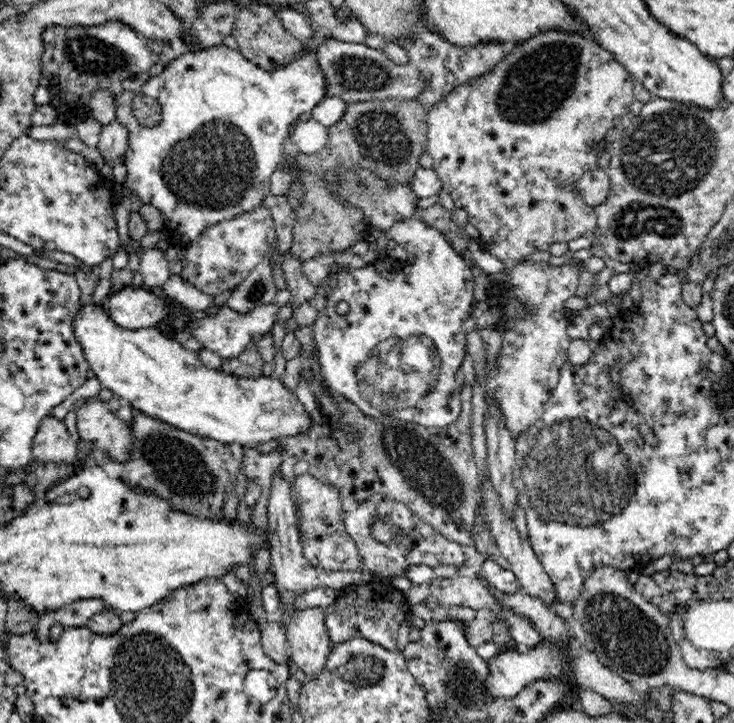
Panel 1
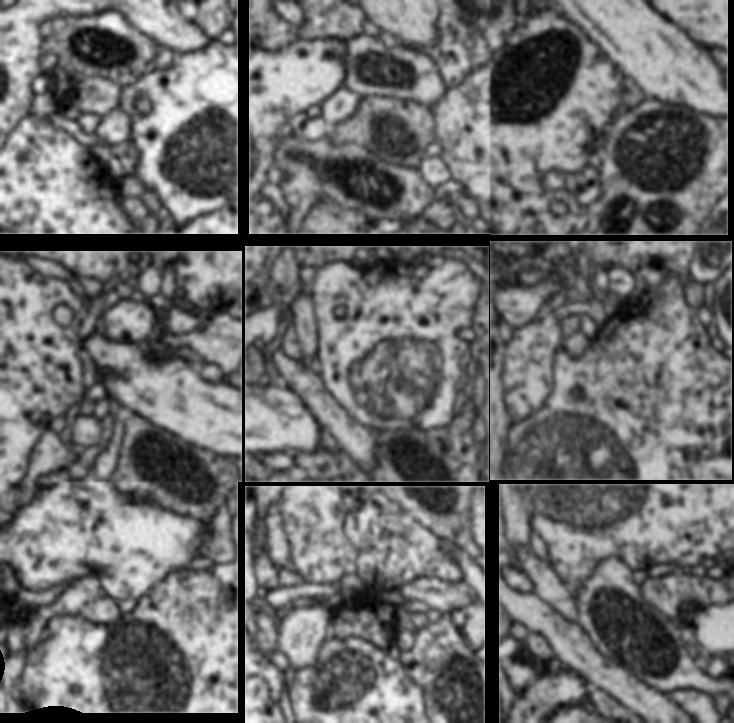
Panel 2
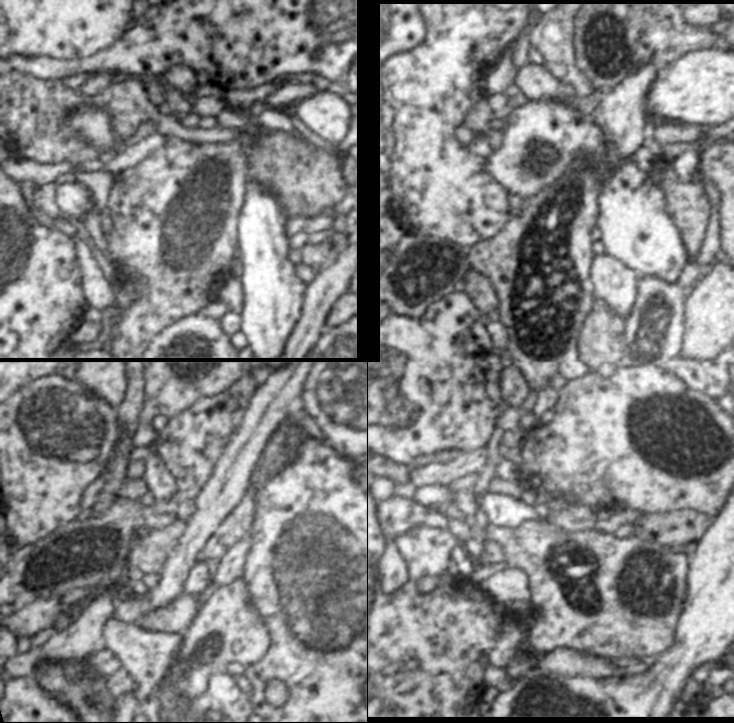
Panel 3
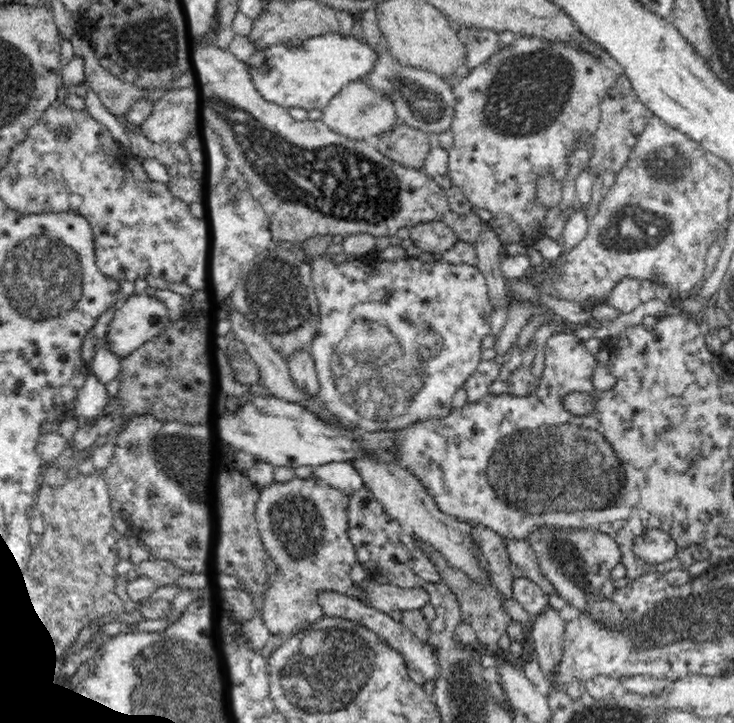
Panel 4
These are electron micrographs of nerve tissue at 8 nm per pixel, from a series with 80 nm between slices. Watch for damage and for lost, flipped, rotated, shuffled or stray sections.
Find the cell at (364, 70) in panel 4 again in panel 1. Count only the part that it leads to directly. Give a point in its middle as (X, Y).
(224, 123)

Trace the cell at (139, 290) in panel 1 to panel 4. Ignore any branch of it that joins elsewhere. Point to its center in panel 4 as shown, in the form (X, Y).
(142, 318)

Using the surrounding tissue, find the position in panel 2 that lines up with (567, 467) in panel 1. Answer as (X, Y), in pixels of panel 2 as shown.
(564, 465)

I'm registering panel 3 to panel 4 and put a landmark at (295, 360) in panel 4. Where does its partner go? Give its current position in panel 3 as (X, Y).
(343, 304)

